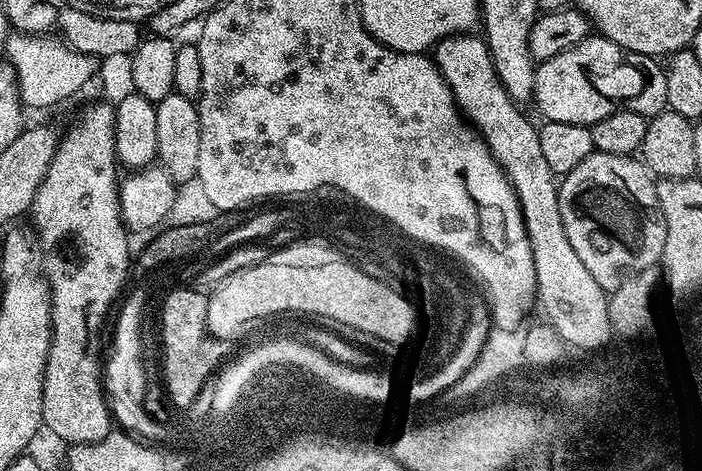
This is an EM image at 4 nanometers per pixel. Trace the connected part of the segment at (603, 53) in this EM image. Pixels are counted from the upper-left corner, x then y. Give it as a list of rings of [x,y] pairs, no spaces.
[[[590,34],[578,46],[536,64],[531,103],[536,104],[545,121],[591,126],[631,102],[642,90],[643,81],[642,73],[628,64],[623,48],[604,36]]]

